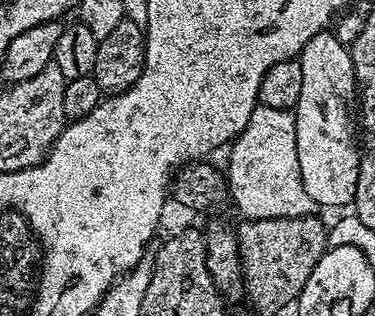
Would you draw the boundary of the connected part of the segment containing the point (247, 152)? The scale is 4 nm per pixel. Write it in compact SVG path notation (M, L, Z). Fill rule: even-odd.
M257 105L246 128L231 143L228 152L230 164L226 169L226 177L229 197L231 201L234 200L241 217L245 217L248 210L305 210L308 215L315 211L315 202L307 195L302 184L301 170L298 168L297 128L293 111Z

